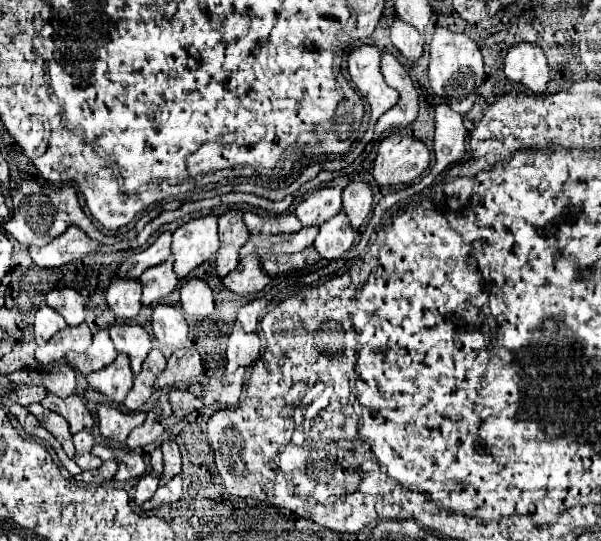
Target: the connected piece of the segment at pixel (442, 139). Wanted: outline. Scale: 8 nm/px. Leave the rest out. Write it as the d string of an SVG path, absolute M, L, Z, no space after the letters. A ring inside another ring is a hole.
M448 104L436 108L436 132L434 132L434 166L432 172L440 174L452 164L466 160L466 128L462 116Z

